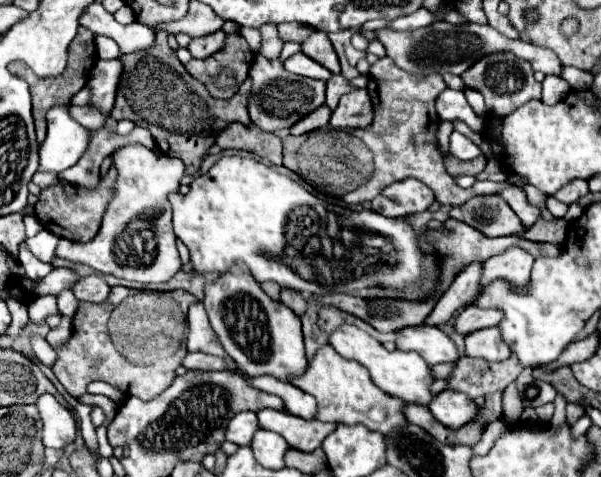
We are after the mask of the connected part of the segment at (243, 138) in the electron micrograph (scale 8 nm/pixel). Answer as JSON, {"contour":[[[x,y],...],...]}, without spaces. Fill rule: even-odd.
{"contour":[[[230,124],[226,132],[220,132],[218,146],[222,150],[226,148],[238,148],[254,152],[262,158],[268,158],[274,166],[282,164],[282,140],[274,134],[266,134],[258,130],[254,124],[250,128],[242,124]]]}

